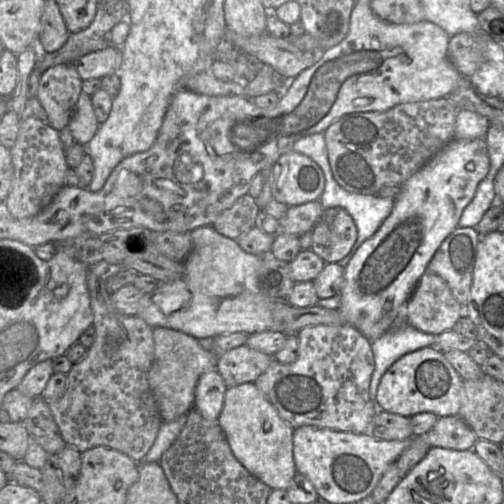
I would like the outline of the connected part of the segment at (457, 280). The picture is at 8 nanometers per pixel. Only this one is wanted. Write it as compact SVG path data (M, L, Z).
M457 227L442 242L427 267L447 282L462 306L469 300L480 238L474 227Z

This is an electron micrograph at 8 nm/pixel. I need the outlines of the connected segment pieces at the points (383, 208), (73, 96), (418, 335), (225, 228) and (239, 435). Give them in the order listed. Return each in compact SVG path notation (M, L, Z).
M345 191L337 199L333 198L333 205L344 208L353 218L357 228L357 239L351 251L338 263L345 268L361 244L373 236L384 220L391 214L394 199L377 195L357 194Z
M73 63L58 64L42 72L36 98L47 113L47 123L57 131L68 125L82 93L82 81Z
M406 325L391 329L371 343L374 355L374 370L371 376L369 395L375 402L379 382L388 368L403 355L423 347L435 347L438 335L425 333Z
M248 193L241 196L231 208L224 210L212 223L222 236L238 240L252 227L259 225L262 212Z
M252 382L227 388L218 417L230 449L239 463L271 489L287 489L297 473L293 458L293 430Z

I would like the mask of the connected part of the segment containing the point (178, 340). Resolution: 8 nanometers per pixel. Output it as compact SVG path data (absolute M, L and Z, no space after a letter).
M153 328L155 344L154 360L148 372L149 388L154 396L162 422L168 423L187 413L194 406L195 390L199 378L206 372L217 369L218 356L207 351L198 340L181 331Z

